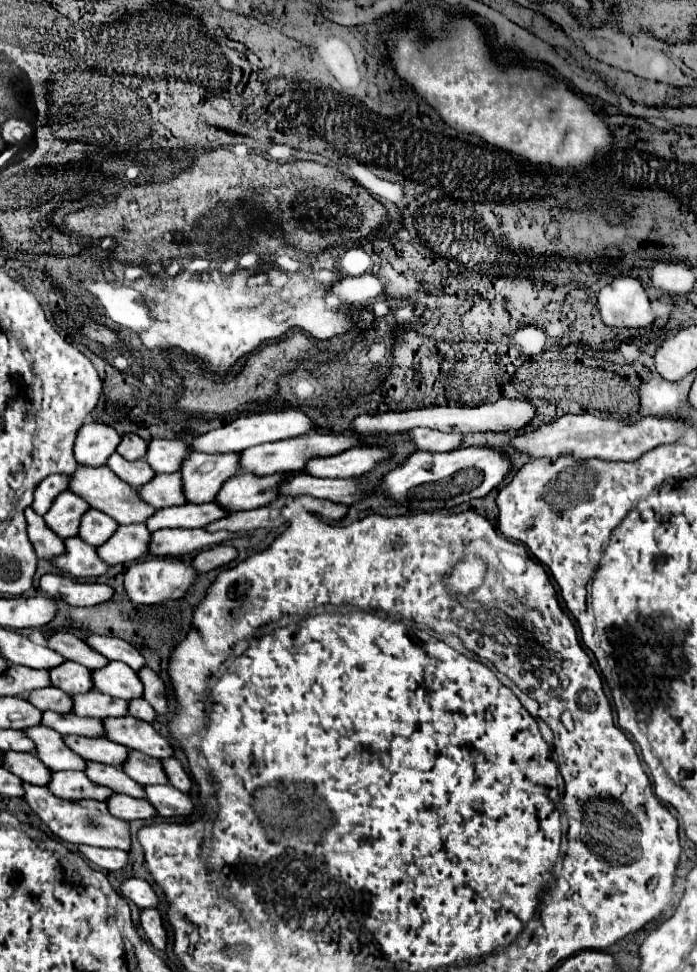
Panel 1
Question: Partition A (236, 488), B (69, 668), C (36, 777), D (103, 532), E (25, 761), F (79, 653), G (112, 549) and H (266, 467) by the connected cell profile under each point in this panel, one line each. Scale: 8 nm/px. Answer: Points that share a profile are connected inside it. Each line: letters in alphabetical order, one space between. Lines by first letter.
A
B
C E
D
F
G
H

